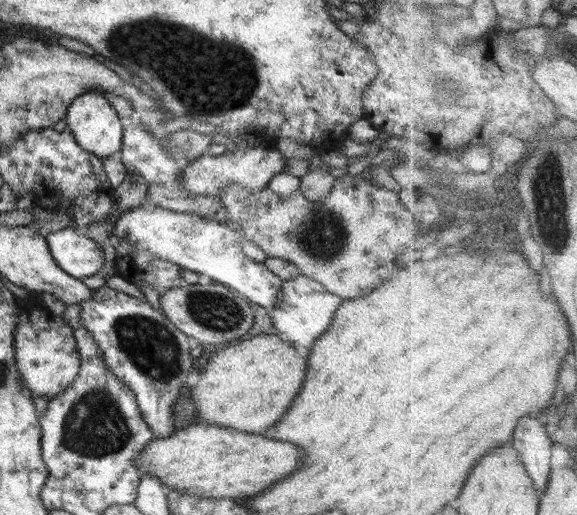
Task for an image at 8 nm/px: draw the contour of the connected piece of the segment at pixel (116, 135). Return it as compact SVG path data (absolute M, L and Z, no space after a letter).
M87 91L75 97L67 109L66 118L67 129L85 151L101 158L119 153L122 149L123 120L118 117L117 111L113 109L103 93Z

